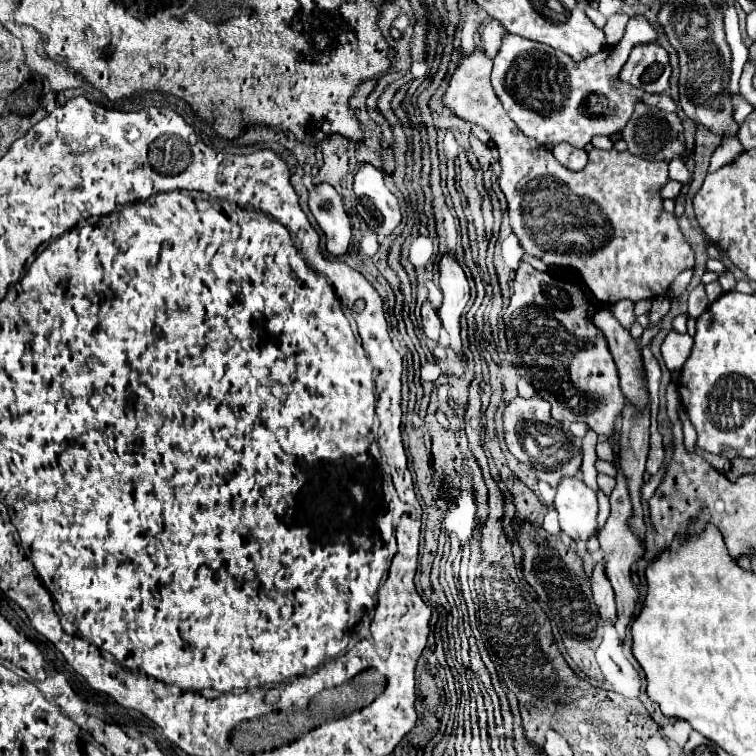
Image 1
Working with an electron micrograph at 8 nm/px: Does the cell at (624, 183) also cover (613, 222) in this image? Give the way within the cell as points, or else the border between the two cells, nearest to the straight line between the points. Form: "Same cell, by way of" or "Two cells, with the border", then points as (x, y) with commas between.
Same cell, by way of (612, 200)

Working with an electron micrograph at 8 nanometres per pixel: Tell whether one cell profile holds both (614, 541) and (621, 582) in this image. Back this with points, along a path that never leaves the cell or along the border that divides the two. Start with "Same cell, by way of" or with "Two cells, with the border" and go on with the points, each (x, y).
Same cell, by way of (616, 562)

